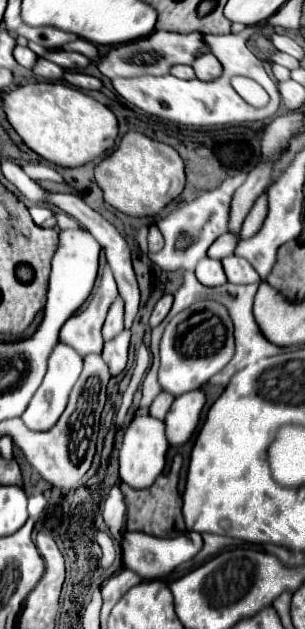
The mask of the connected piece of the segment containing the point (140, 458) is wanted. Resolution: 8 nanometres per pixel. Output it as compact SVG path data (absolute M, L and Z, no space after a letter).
M150 414L134 418L132 424L124 432L122 448L118 454L122 482L126 482L128 486L138 488L138 490L150 488L166 466L166 452L168 452L168 440L164 436L164 422L152 418Z

